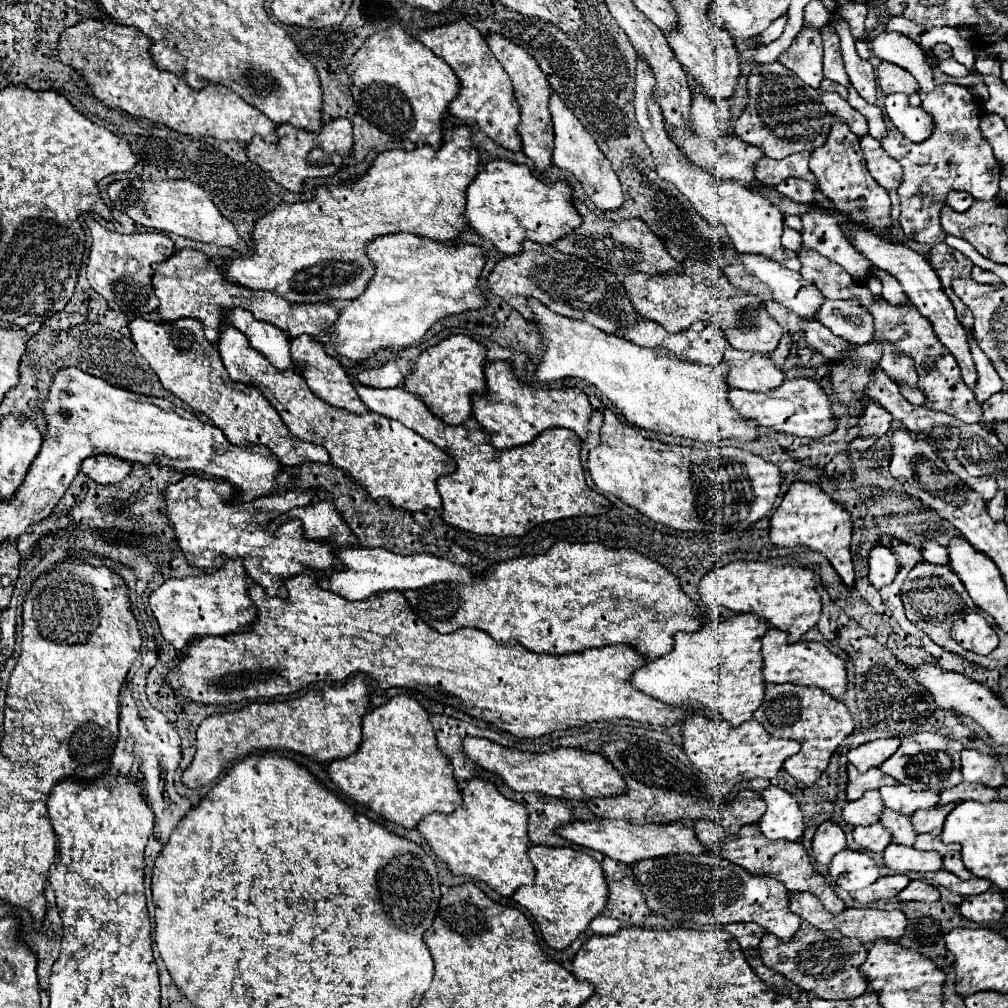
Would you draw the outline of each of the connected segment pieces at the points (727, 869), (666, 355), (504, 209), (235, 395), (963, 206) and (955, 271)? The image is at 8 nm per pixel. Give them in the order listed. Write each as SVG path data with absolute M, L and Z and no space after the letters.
M704 852L700 856L688 856L688 854L670 854L660 858L648 858L632 864L632 872L636 878L636 884L640 886L644 900L652 912L666 916L668 920L676 922L694 922L698 926L710 926L710 924L730 924L730 922L756 922L766 932L774 934L780 940L788 940L798 928L800 928L800 916L792 914L788 910L788 890L784 884L780 884L774 878L768 876L754 876L746 872L744 868L724 860L722 856Z
M528 298L528 306L534 312L534 324L544 344L536 368L538 380L586 380L594 384L628 422L646 430L686 436L698 442L718 442L722 438L754 440L758 436L756 424L740 418L728 404L726 394L730 386L724 384L724 372L728 372L724 364L682 364L676 360L674 352L632 344L620 336L606 334L588 322L564 318L544 308L538 300Z
M492 160L472 180L466 192L468 226L490 240L504 254L518 254L524 240L538 244L554 244L560 236L582 224L580 214L572 208L572 192L566 182L544 184L532 176L526 164Z
M136 318L128 324L128 328L138 352L158 374L162 386L196 412L206 414L210 422L216 424L232 444L264 444L286 466L298 466L302 462L330 462L330 454L324 446L302 442L290 434L286 424L280 420L276 408L262 396L258 388L236 384L228 378L218 348L204 338L204 326L200 324L200 320L182 318L176 322L158 324Z
M964 190L950 192L948 198L946 198L946 204L948 204L950 208L954 208L956 212L960 212L960 210L968 210L968 206L970 206L972 202L974 202L974 198L972 198L968 192L964 192Z
M944 242L930 248L928 262L938 274L944 288L950 288L955 278L971 278L972 262L966 256L960 256L960 252L948 248Z

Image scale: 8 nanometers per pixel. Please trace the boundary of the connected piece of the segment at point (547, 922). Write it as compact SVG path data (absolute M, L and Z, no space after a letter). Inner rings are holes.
M530 846L528 856L536 868L536 880L530 886L518 888L512 898L532 914L544 942L554 950L564 950L602 912L608 898L606 878L592 856L574 848Z

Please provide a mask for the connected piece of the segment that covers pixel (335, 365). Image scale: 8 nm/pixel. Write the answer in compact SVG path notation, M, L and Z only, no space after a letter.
M306 334L300 336L300 338L290 338L290 352L292 352L294 362L298 362L298 364L304 366L304 372L302 372L302 374L304 374L304 378L306 378L310 390L312 390L318 398L330 402L332 406L340 406L340 408L344 408L344 410L348 410L348 412L352 412L352 414L364 414L364 412L368 412L368 408L366 408L366 406L362 404L362 400L358 398L356 388L352 386L348 374L346 374L344 368L340 366L340 362L338 362L336 358L328 356L318 340L314 340L314 338L306 336Z

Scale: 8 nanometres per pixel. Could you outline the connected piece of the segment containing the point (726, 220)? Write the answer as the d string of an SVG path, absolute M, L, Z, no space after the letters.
M638 54L638 58L636 58L636 88L634 88L634 92L636 92L636 98L634 98L636 122L638 122L638 126L644 134L644 140L652 152L656 174L662 180L672 182L692 202L696 212L706 222L710 222L712 226L716 226L716 224L724 226L728 232L728 238L734 242L734 248L738 252L764 254L764 256L780 262L782 266L786 266L790 270L800 270L798 254L786 252L780 244L780 236L782 236L782 228L784 228L784 216L780 216L780 212L776 212L776 208L772 208L772 204L768 204L768 200L764 200L764 196L750 192L746 186L742 186L736 180L718 180L706 168L690 164L680 154L676 144L664 132L664 118L662 118L660 106L656 104L656 98L652 94L654 84L656 84L656 80L654 80L652 70L648 68L648 62L644 60L644 56Z

